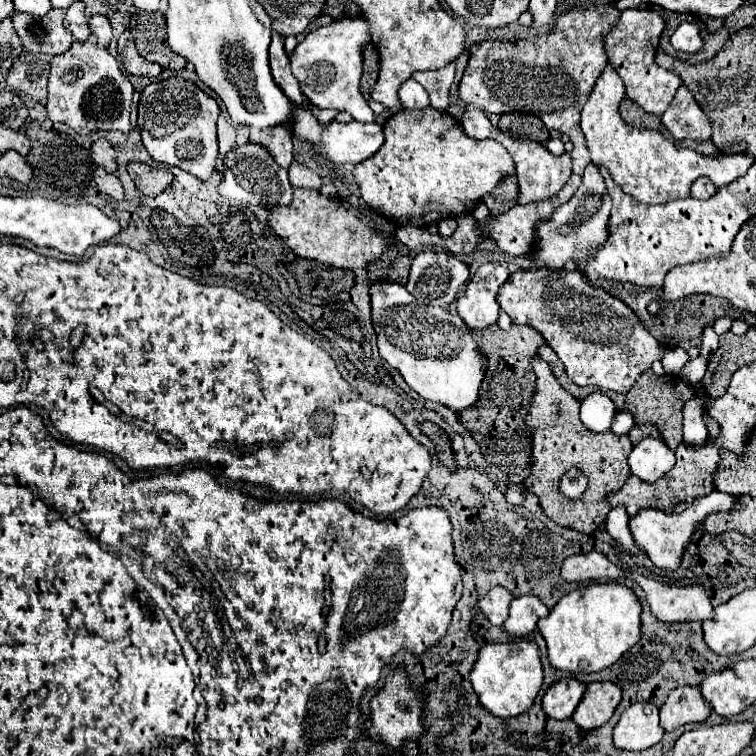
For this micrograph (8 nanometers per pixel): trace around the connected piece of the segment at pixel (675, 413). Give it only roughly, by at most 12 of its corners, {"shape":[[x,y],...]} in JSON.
{"shape":[[646,369],[628,393],[606,393],[634,423],[680,445],[682,409],[696,397],[678,375]]}

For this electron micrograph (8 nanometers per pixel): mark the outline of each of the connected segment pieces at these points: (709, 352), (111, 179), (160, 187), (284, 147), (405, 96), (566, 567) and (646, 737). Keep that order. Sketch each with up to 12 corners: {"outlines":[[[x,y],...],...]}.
{"outlines":[[[706,327],[700,357],[710,359],[718,349],[718,335]],[[102,167],[94,171],[100,193],[116,201],[124,199],[122,183]],[[128,163],[128,173],[144,195],[162,193],[172,173],[144,163]],[[288,125],[250,129],[250,141],[288,169],[293,135]],[[408,79],[400,91],[406,109],[430,107],[426,89]],[[604,553],[572,555],[562,563],[564,581],[606,577]],[[634,703],[614,727],[614,747],[644,751],[664,735],[658,707]]]}

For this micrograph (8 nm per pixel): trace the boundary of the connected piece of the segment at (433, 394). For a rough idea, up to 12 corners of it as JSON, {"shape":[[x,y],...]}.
{"shape":[[368,289],[380,357],[420,397],[474,405],[480,355],[456,313]]}

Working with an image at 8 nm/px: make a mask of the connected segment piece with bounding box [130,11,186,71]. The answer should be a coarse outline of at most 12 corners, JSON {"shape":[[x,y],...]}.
{"shape":[[136,11],[130,31],[138,53],[180,71],[186,59],[166,45],[164,13]]}

